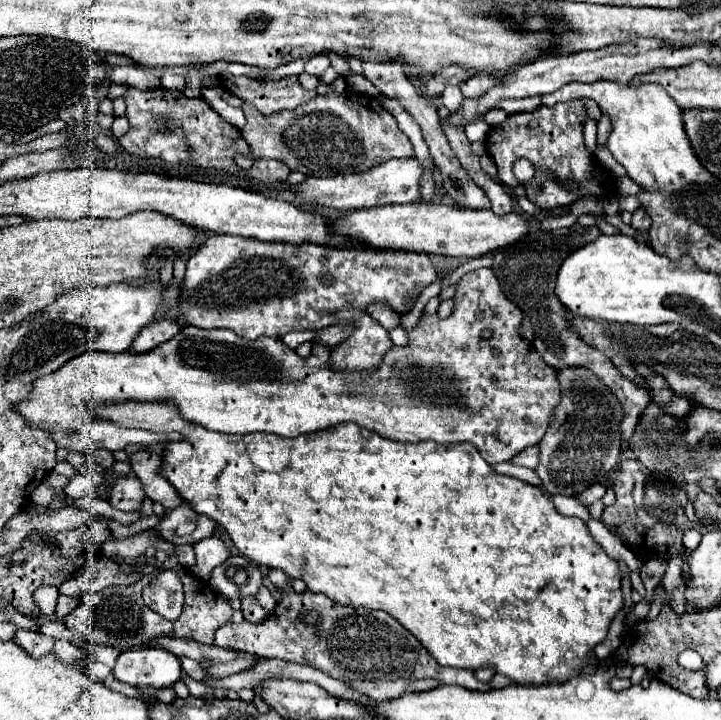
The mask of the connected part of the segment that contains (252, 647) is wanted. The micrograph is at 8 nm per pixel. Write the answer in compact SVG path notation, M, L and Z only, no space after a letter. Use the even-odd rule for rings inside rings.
M292 587L282 591L282 599L276 609L260 623L252 623L244 619L242 623L226 623L218 627L214 645L230 647L238 651L248 651L258 657L278 657L300 665L310 665L314 669L324 671L326 675L342 681L354 679L438 679L448 685L462 685L466 689L488 691L490 685L482 683L474 677L472 671L452 669L438 665L428 651L388 613L370 611L370 609L354 609L332 601L326 595L310 593L308 589L300 595L292 595ZM300 605L308 609L316 609L322 615L322 635L316 637L314 631L300 623Z

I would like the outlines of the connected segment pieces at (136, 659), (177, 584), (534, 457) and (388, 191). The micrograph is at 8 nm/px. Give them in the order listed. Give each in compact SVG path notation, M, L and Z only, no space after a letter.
M130 649L120 653L114 667L114 679L134 685L166 689L174 687L182 677L182 667L176 655L164 649Z
M162 571L144 587L144 603L162 617L178 617L182 605L182 581L174 571Z
M534 445L534 447L526 447L526 451L518 453L510 463L512 463L512 465L520 465L520 467L530 467L530 469L534 469L534 467L538 465L538 447L536 447L536 445Z
M416 157L406 159L388 159L364 173L350 173L350 175L336 175L328 179L308 177L300 187L296 187L298 195L308 203L330 205L336 209L366 209L378 207L388 203L412 203L420 199L420 181L424 175L424 167Z

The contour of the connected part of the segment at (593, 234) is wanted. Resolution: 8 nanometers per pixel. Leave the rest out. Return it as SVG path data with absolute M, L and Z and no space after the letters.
M574 223L568 229L554 229L554 231L538 229L536 233L526 235L520 243L514 243L510 247L496 251L492 269L500 281L502 293L512 303L516 303L524 311L524 315L528 315L534 327L534 347L544 357L544 361L558 371L566 367L586 367L594 371L594 375L598 375L598 379L602 379L602 383L606 383L622 403L622 409L624 409L624 419L620 423L622 457L618 463L622 465L622 461L626 461L630 455L630 435L634 435L634 427L638 425L638 419L646 409L646 403L650 403L650 395L648 391L642 391L642 387L634 387L630 379L622 379L622 375L614 371L614 365L610 363L610 359L606 359L606 355L602 355L602 351L594 351L594 347L586 347L586 343L582 343L582 339L578 339L578 335L570 331L570 311L562 307L560 299L554 293L556 275L562 261L572 251L594 241L596 237L598 237L598 227L582 227L580 223Z

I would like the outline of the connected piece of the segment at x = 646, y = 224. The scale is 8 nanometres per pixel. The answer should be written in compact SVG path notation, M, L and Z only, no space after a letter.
M636 209L634 213L632 213L632 223L630 223L630 227L634 227L634 229L638 229L638 231L648 231L650 229L650 217L646 215L646 211L644 209Z

